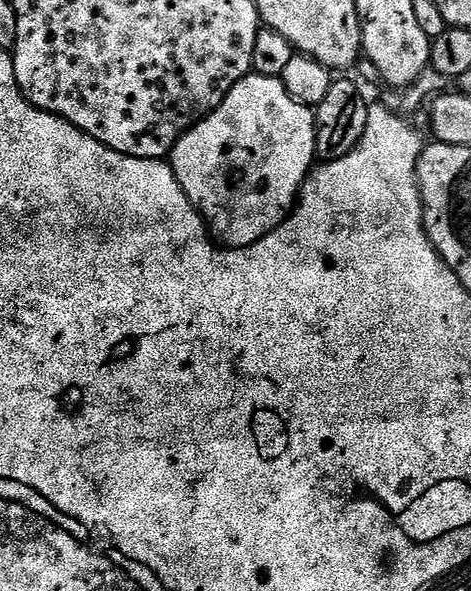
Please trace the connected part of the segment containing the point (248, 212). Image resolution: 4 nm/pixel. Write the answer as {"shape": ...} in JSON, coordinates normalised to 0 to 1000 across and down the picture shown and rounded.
{"shape":[[[529,124],[507,135],[490,156],[427,206],[393,225],[367,245],[363,279],[389,325],[420,355],[446,398],[486,420],[531,416],[605,377],[622,359],[639,318],[669,279],[673,210],[658,181],[628,173],[594,132],[569,132]]]}

